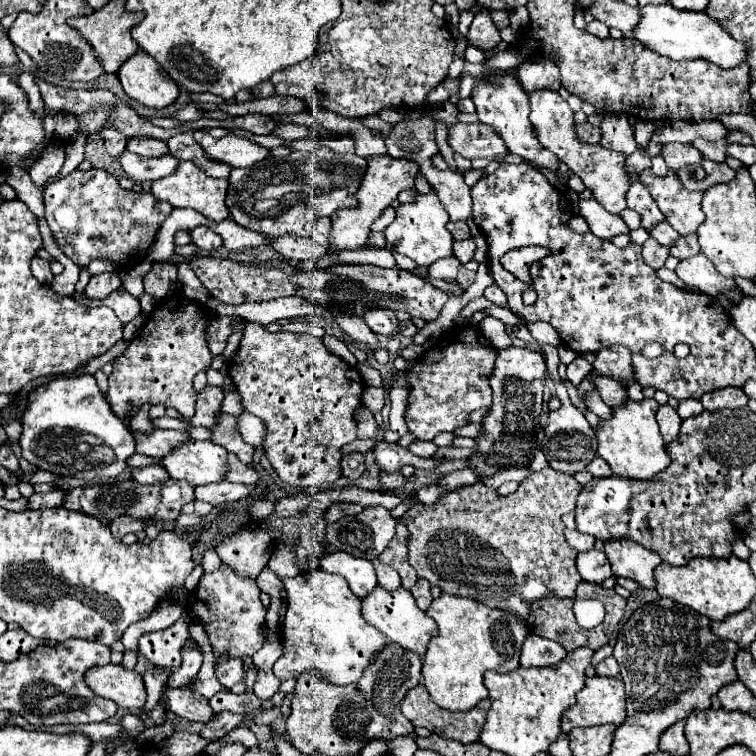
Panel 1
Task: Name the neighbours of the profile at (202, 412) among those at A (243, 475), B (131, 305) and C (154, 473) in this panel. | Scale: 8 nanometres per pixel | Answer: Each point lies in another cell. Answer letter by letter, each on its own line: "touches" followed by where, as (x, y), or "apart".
A: apart
B: apart
C: apart

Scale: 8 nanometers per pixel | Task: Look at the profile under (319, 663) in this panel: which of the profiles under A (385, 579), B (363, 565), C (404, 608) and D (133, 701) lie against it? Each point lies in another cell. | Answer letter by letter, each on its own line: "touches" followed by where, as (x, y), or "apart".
A: apart
B: touches (341, 577)
C: touches (370, 623)
D: apart

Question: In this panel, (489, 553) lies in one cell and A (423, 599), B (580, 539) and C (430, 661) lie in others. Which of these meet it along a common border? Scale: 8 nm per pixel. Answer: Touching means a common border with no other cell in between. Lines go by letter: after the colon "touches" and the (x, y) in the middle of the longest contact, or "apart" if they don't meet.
A: touches (425, 579)
B: touches (568, 543)
C: touches (485, 603)

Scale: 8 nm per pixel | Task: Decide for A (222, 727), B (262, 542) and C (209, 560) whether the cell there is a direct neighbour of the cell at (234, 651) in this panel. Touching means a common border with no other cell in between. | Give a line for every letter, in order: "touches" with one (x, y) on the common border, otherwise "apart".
A: apart
B: touches (238, 573)
C: touches (215, 570)

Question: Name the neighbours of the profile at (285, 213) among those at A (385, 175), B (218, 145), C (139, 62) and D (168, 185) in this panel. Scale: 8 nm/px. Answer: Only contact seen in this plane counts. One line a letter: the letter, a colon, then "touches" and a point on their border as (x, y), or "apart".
A: touches (355, 192)
B: touches (251, 165)
C: apart
D: touches (225, 198)

